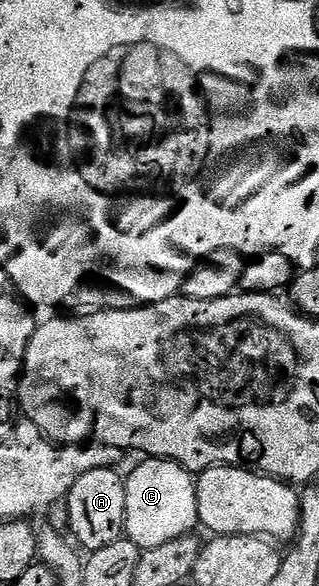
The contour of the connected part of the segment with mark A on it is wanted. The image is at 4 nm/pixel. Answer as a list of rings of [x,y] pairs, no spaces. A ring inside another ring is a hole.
[[[113,467],[93,469],[81,476],[65,496],[67,519],[76,539],[74,542],[80,548],[87,547],[88,552],[105,549],[105,545],[113,545],[113,541],[124,538],[127,529],[127,480],[119,473]]]

